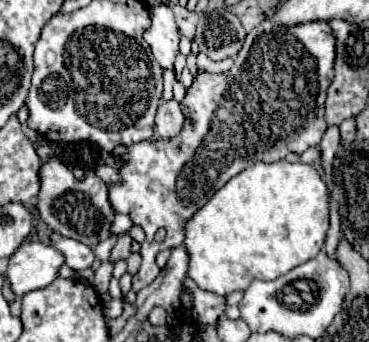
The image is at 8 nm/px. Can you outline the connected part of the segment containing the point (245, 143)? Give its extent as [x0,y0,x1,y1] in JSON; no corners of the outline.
[108,19,336,291]

